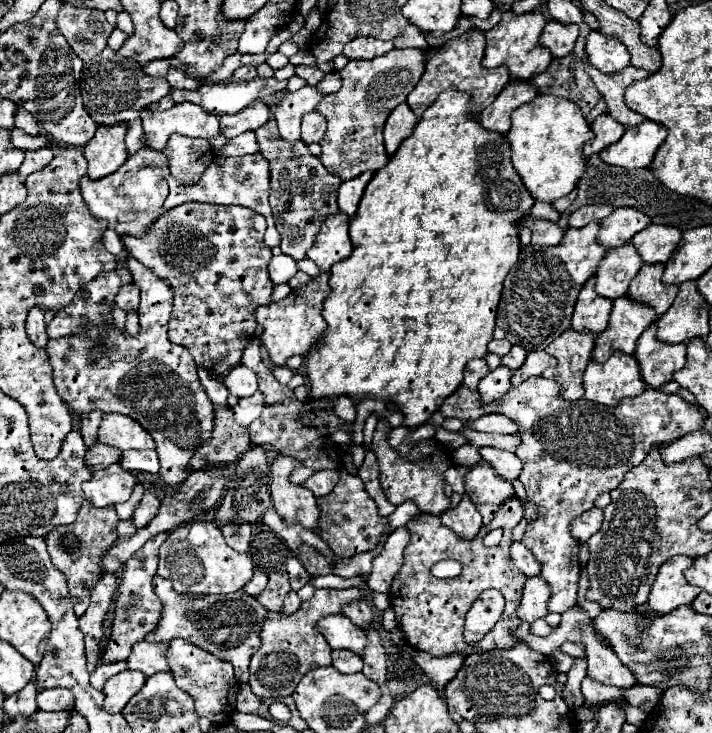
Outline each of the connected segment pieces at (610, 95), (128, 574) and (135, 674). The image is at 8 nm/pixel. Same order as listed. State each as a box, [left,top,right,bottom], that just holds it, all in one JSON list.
[[586,64,648,126],[102,532,168,662],[104,670,146,712]]

